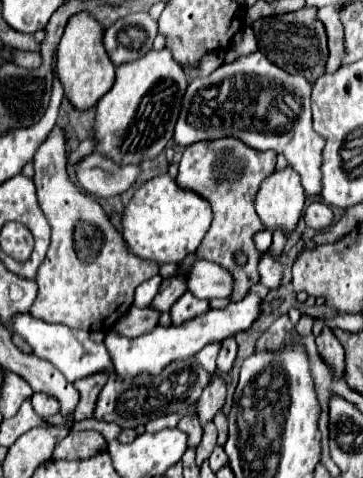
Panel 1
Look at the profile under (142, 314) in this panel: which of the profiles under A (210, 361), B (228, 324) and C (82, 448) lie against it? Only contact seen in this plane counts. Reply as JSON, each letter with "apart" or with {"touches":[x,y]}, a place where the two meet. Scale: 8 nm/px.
{"A":"apart","B":{"touches":[132,337]},"C":"apart"}

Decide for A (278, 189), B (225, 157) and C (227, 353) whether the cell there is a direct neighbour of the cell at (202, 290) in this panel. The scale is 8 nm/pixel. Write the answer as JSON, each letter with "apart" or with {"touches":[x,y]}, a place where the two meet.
{"A":"apart","B":{"touches":[224,269]},"C":"apart"}

